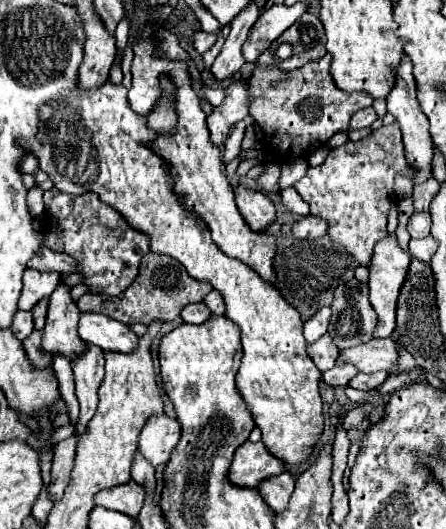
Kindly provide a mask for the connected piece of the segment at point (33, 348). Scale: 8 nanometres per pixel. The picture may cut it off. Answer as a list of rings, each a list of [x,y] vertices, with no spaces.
[[[33,331],[25,341],[23,341],[23,349],[27,359],[31,361],[31,365],[35,369],[43,369],[51,365],[51,355],[47,355],[47,351],[41,347],[41,331]]]

